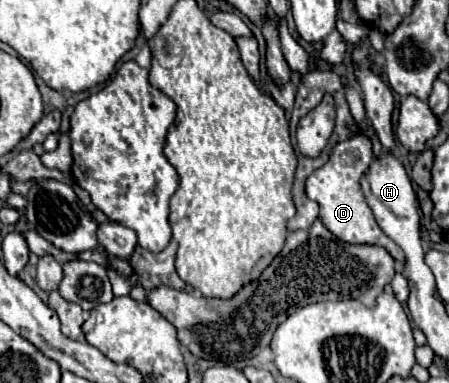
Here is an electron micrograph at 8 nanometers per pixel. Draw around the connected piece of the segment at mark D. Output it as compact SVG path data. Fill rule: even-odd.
M354 136L350 140L344 140L340 144L336 144L332 148L330 160L318 168L312 176L306 178L304 190L306 196L314 202L318 202L320 206L320 220L322 224L340 240L348 242L348 244L376 244L382 246L390 252L390 256L396 262L404 262L404 254L402 248L398 244L394 244L392 240L388 240L388 236L384 236L384 232L380 230L380 226L376 224L372 210L368 208L366 200L364 200L364 192L360 188L360 176L368 170L368 164L372 162L372 142L364 136Z

